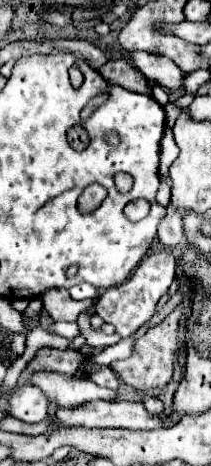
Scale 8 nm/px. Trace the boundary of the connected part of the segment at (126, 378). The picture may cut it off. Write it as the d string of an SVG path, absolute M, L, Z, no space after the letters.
M175 309L171 315L167 315L159 325L151 327L143 337L137 339L135 353L127 361L115 361L111 363L111 369L119 375L119 379L139 391L155 389L155 387L165 387L173 375L173 359L177 353L177 327L179 327L179 317L181 311Z

